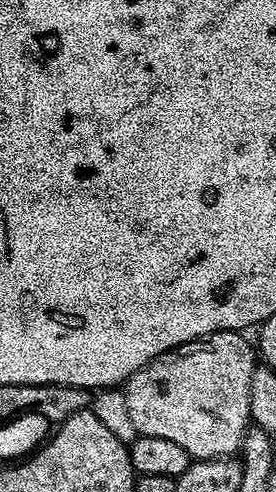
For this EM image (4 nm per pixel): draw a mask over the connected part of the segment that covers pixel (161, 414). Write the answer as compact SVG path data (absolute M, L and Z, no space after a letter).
M222 330L211 335L198 348L162 354L139 369L123 390L136 435L161 436L165 440L173 440L173 444L181 444L181 448L187 450L192 460L214 460L238 455L247 428L252 425L249 384L253 381L257 365L256 347L252 343L250 346L243 338L246 337L240 331Z

